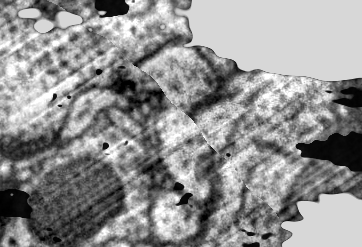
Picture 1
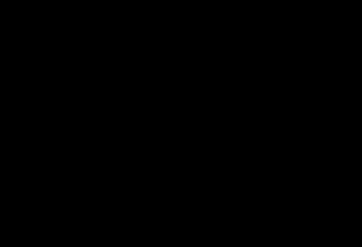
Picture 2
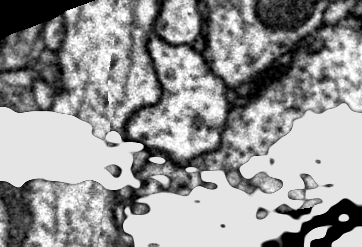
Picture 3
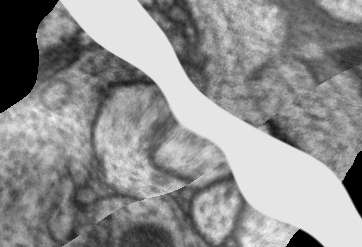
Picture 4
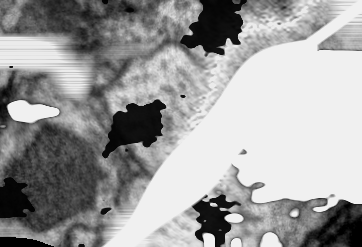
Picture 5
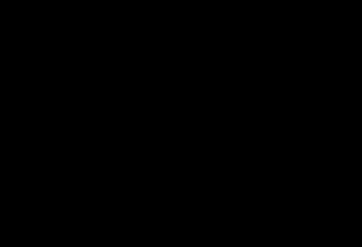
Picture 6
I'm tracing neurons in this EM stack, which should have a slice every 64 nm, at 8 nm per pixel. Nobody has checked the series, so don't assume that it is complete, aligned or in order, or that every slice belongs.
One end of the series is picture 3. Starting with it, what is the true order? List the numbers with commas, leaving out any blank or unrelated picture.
3, 4, 1, 5

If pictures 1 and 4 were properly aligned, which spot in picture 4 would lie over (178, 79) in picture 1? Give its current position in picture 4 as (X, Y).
(123, 126)

